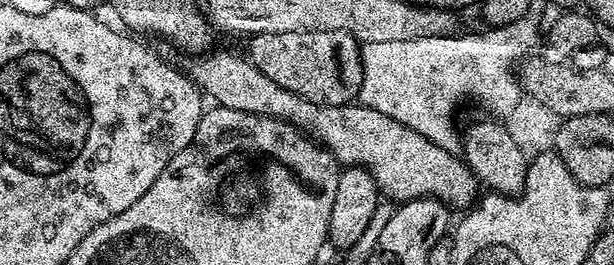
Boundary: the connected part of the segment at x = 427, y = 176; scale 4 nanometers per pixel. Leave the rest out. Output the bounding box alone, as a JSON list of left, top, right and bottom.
[188,48,480,211]

